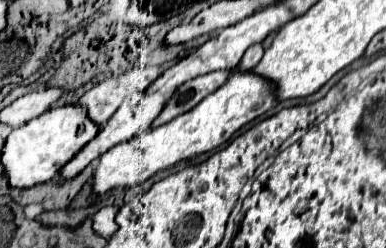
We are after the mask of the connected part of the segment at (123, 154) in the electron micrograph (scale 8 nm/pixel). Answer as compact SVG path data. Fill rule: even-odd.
M237 71L223 87L207 95L193 111L175 117L163 127L145 131L125 143L119 143L117 147L101 155L91 181L93 195L105 195L113 189L127 189L141 185L147 179L151 179L157 171L169 169L183 159L193 159L195 155L209 153L219 145L223 145L225 141L229 141L235 131L239 131L243 125L251 123L265 111L269 111L273 105L275 105L273 85L267 79L253 75L251 71L245 73Z

